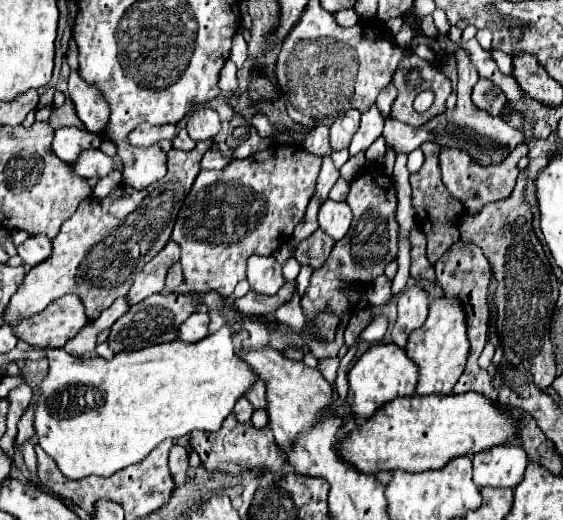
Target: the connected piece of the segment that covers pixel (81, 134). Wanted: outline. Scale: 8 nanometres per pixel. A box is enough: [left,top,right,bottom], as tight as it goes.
[53,127,103,163]

